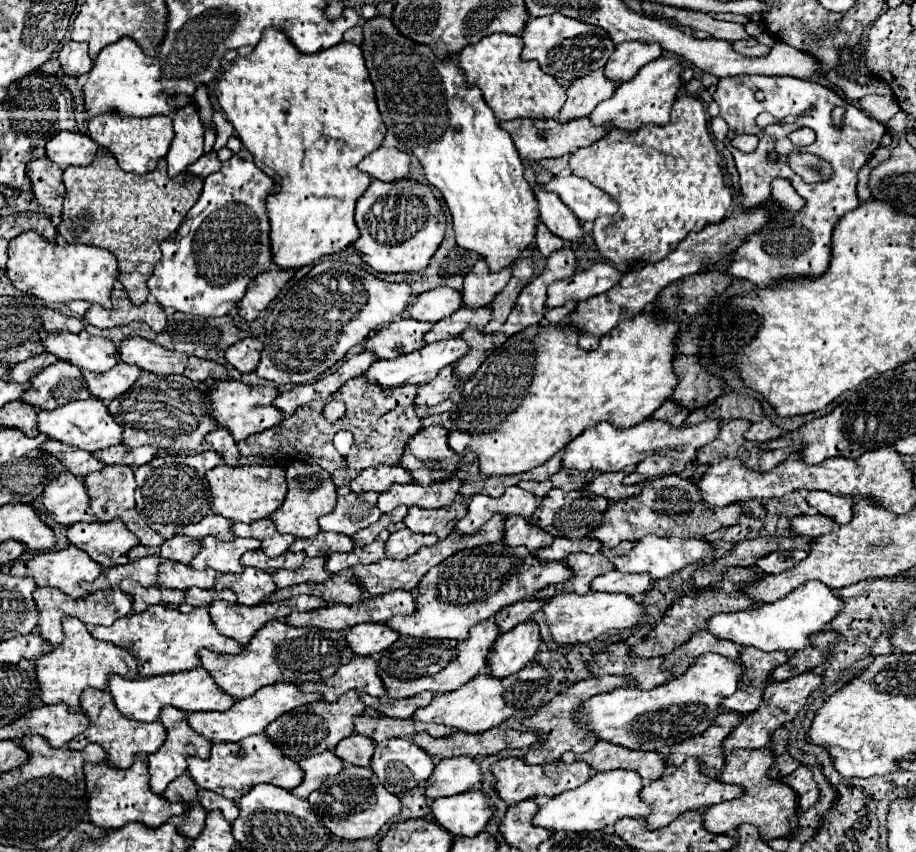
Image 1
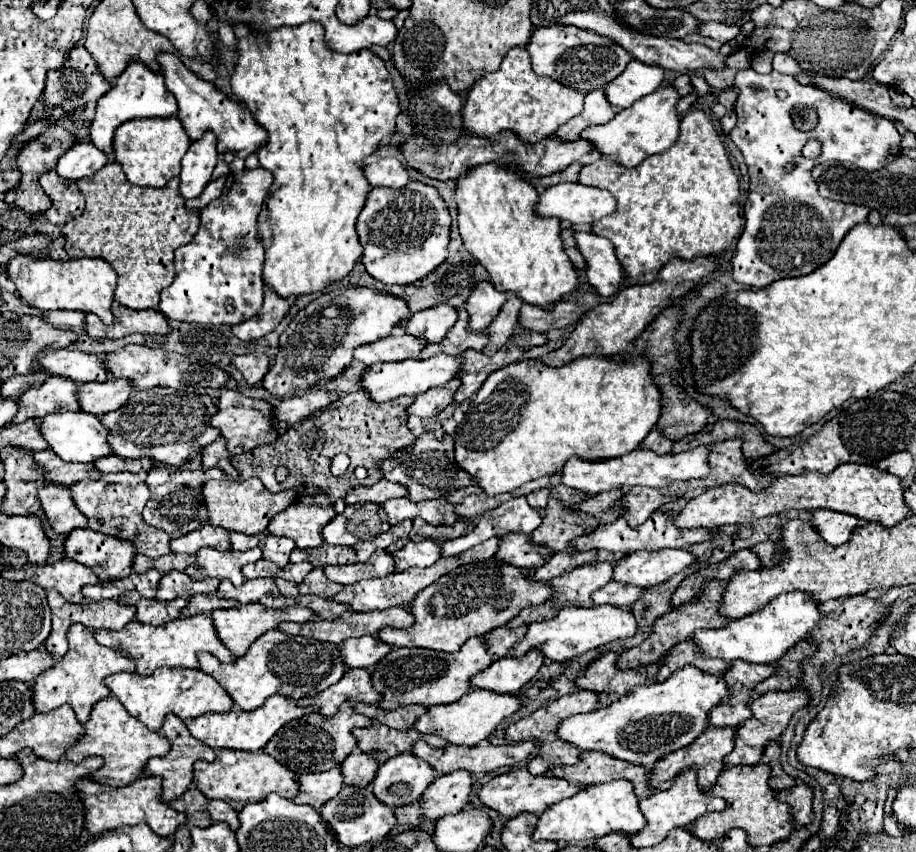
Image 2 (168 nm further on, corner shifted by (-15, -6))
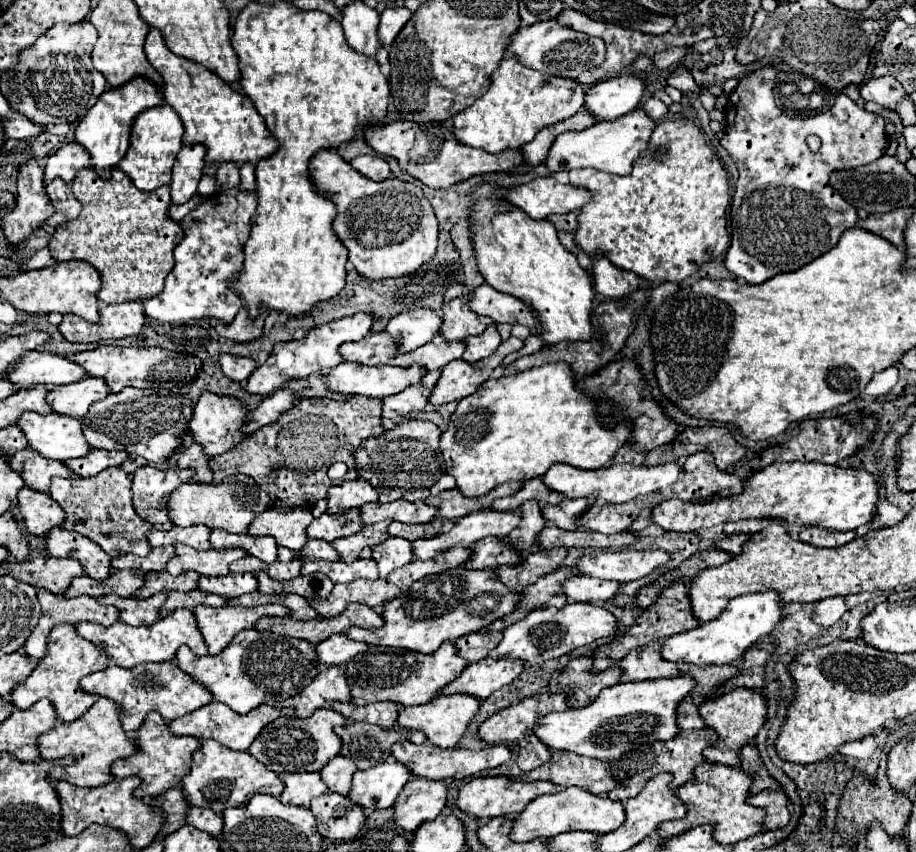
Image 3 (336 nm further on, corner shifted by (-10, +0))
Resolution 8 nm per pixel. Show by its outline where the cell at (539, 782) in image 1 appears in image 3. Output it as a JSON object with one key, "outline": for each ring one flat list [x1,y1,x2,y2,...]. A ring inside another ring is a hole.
{"outline":[[486,776,486,778,474,778,472,782,464,784,458,792,456,806,474,818,496,818,496,816,516,818,528,802,532,802,534,798,538,798,542,794,550,794,556,790,558,790,558,786,554,786,552,782,516,782,516,780,510,780,504,776,498,776,498,778]]}

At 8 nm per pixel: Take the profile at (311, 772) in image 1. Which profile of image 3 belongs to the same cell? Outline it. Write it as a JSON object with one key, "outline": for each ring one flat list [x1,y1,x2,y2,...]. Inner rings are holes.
{"outline":[[282,774,284,792,280,794,282,804,292,806,310,806,310,800,326,792,326,784,320,780,320,774]]}

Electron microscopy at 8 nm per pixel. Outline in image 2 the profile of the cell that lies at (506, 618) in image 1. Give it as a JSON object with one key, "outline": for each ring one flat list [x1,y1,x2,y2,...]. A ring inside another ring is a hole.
{"outline":[[521,624,517,628,501,626,501,628,495,628,493,632,489,632,485,636,485,644,489,646,489,652,493,654,493,660,511,654,511,650,515,648,515,644,523,640,525,632,527,632,527,624]]}

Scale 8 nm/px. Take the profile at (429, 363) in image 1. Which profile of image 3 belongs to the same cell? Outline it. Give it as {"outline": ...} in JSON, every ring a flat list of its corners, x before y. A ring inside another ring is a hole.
{"outline":[[342,362,324,374,326,388,344,396,368,396,386,398,402,392,406,386,420,382,424,370,410,366,402,370,398,366,354,366,352,362]]}

